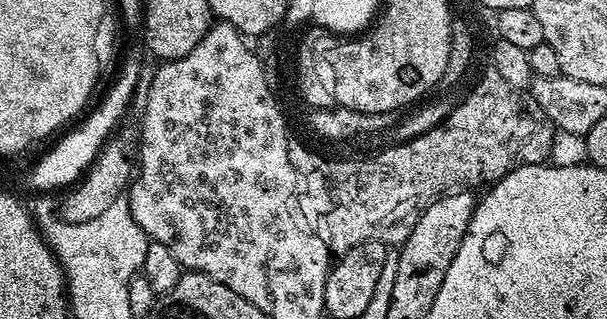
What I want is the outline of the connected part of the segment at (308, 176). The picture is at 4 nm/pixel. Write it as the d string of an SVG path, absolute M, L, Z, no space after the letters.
M498 76L485 78L469 95L458 101L457 106L444 122L409 141L382 149L382 154L352 162L349 158L334 157L325 160L294 154L291 164L303 179L303 202L313 214L321 214L319 233L329 246L330 255L340 256L364 242L380 240L386 244L400 244L415 228L419 216L443 194L459 194L472 191L472 186L484 187L500 180L518 166L536 166L549 158L553 147L555 127L539 108L532 93L517 90Z

